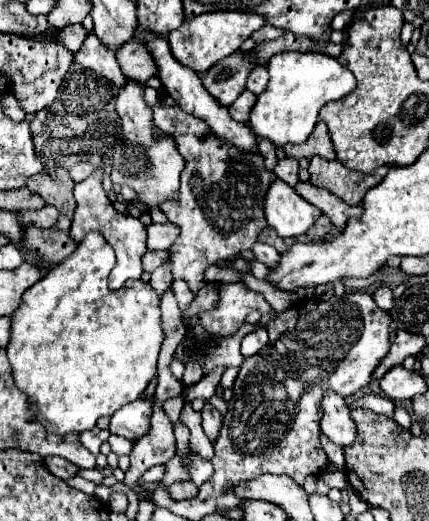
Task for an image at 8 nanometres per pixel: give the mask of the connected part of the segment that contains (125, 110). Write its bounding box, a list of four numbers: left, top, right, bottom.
[111,80,185,210]

